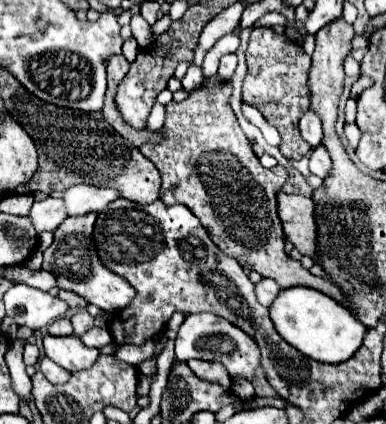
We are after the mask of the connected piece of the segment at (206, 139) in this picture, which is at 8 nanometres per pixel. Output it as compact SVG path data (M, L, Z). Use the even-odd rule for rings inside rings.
M222 82L220 88L214 94L208 94L206 88L198 88L190 92L190 96L184 102L170 102L166 104L166 120L164 120L164 138L158 144L144 144L140 146L140 152L154 162L162 176L162 188L160 198L164 204L172 206L176 202L188 206L192 214L202 222L206 232L210 234L212 242L230 258L238 260L244 268L256 270L264 278L272 278L280 288L294 288L294 286L306 286L316 288L318 292L330 296L338 304L350 308L350 302L346 298L346 292L340 290L340 286L332 278L320 278L312 276L310 270L302 268L300 262L292 260L284 252L284 232L282 222L278 218L278 202L276 196L282 190L282 186L288 180L288 170L284 166L274 166L272 170L264 168L258 162L258 156L254 154L248 138L244 136L228 98L232 94L232 86L228 82Z

